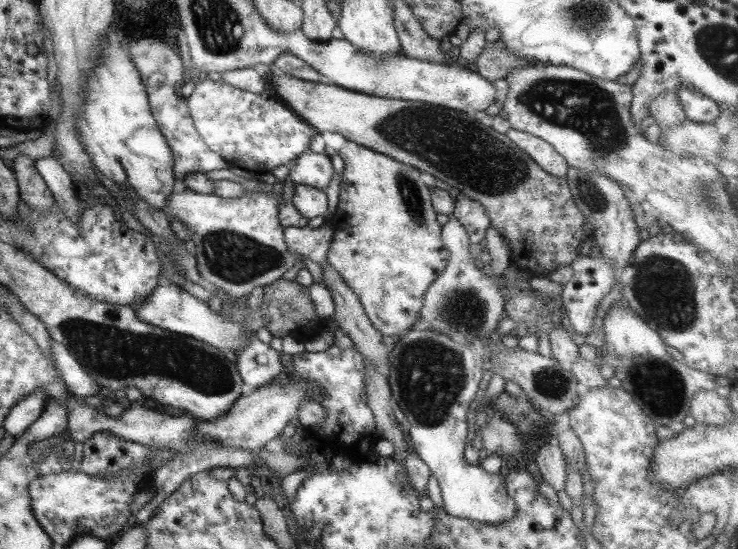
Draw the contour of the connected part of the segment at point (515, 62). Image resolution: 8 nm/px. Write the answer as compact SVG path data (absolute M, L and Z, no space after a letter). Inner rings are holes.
M502 42L485 44L483 51L475 59L474 71L490 83L505 78L513 68L525 68L527 62L505 49Z

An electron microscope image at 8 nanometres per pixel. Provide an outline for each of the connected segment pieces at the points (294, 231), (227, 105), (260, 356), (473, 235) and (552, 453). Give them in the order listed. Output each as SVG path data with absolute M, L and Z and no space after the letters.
M326 221L317 228L287 226L283 228L283 236L289 251L307 256L320 267L325 266L327 250L333 238L333 230Z
M200 77L186 103L195 130L201 140L221 158L235 168L243 168L253 174L271 172L273 168L291 164L301 153L309 150L313 129L279 100L267 99L253 92L245 92L229 86L223 79L213 81Z
M254 338L235 354L235 366L242 383L254 389L268 385L282 369L279 351Z
M459 194L455 197L454 209L450 216L453 216L466 230L469 244L481 243L484 231L490 226L483 205L465 195Z
M554 434L549 436L548 440L535 452L534 461L540 476L555 492L563 490L565 486L565 461L563 458Z

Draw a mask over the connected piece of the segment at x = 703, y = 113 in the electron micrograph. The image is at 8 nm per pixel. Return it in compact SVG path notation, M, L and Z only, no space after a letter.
M677 86L677 99L681 109L683 109L686 120L693 122L705 122L705 124L713 123L720 115L721 108L713 100L703 96L701 92L697 92L691 86Z

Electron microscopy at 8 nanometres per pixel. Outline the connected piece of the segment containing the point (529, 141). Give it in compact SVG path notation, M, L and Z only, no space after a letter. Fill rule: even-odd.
M509 130L507 133L508 139L516 144L521 152L527 153L537 166L553 177L565 178L568 164L563 160L563 157L554 151L554 148L526 132Z

